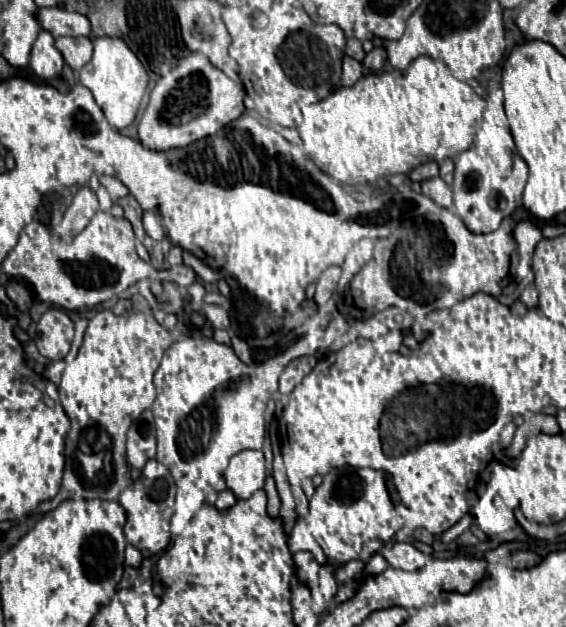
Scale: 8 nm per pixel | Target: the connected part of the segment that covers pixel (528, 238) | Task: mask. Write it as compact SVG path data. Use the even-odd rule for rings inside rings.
M528 220L518 222L516 228L514 228L514 240L516 240L520 256L522 258L530 258L534 248L536 248L536 244L542 240L540 226L534 224L534 222L528 222Z

